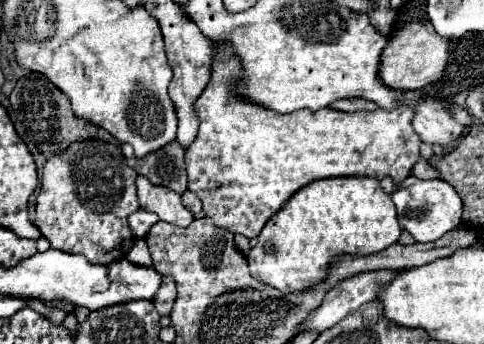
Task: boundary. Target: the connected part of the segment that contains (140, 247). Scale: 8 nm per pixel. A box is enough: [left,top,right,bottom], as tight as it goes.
[126,238,152,268]

